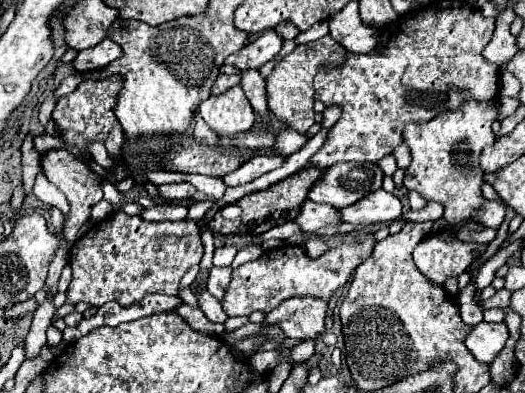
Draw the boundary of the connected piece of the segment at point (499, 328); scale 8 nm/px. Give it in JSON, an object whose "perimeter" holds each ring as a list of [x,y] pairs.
{"perimeter":[[[480,322],[478,326],[470,328],[464,344],[468,352],[482,364],[492,364],[496,354],[504,348],[508,340],[508,328],[506,324],[490,324],[490,322]]]}

